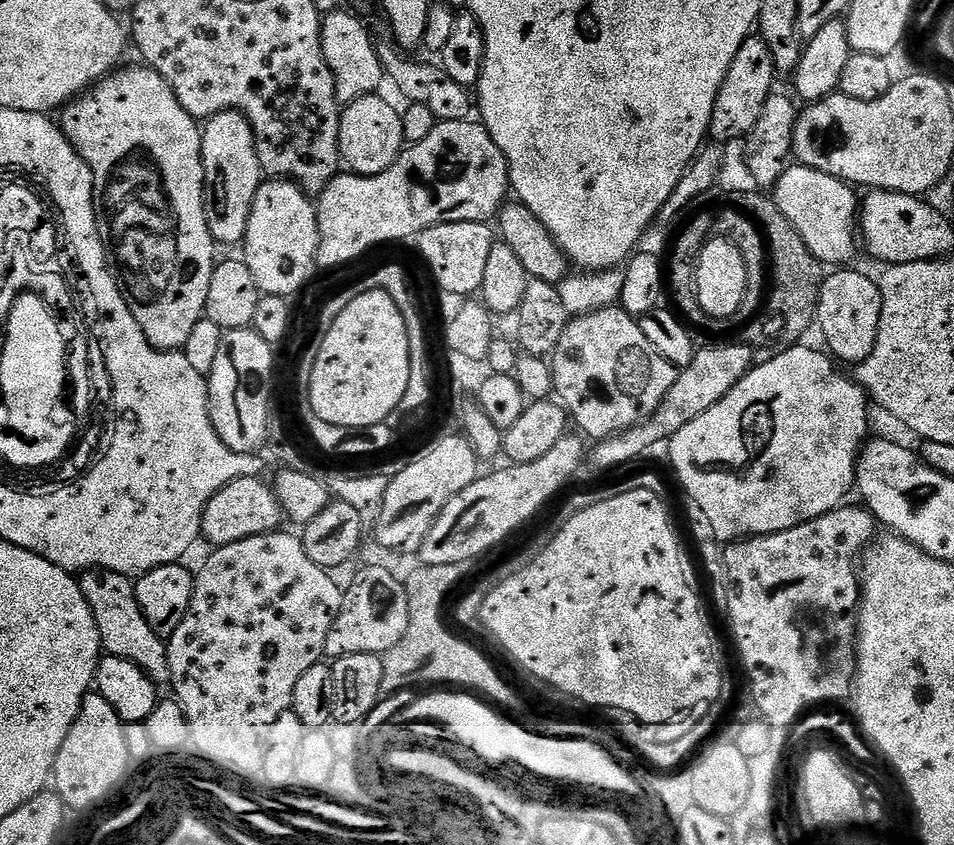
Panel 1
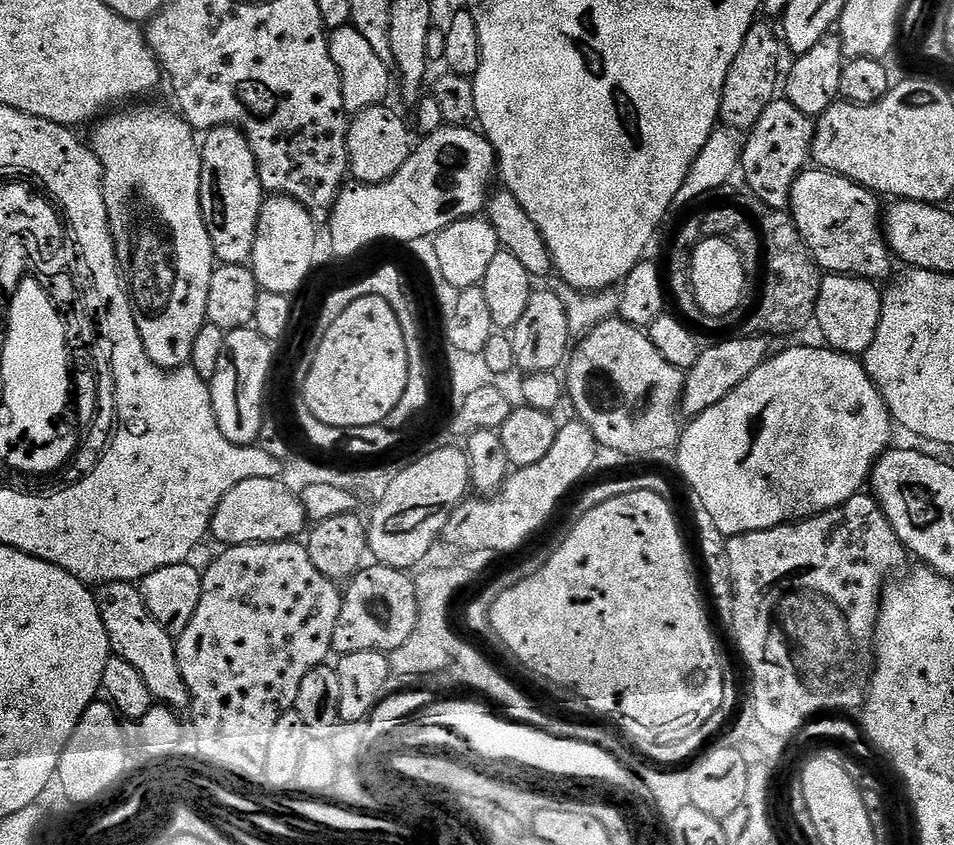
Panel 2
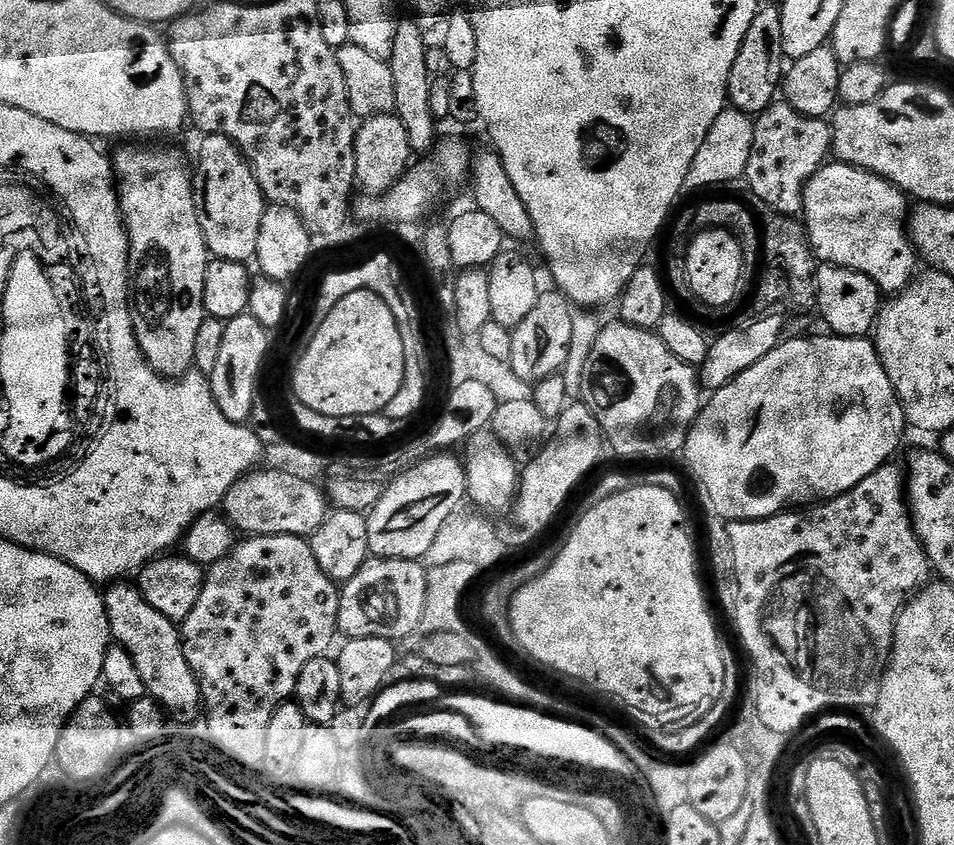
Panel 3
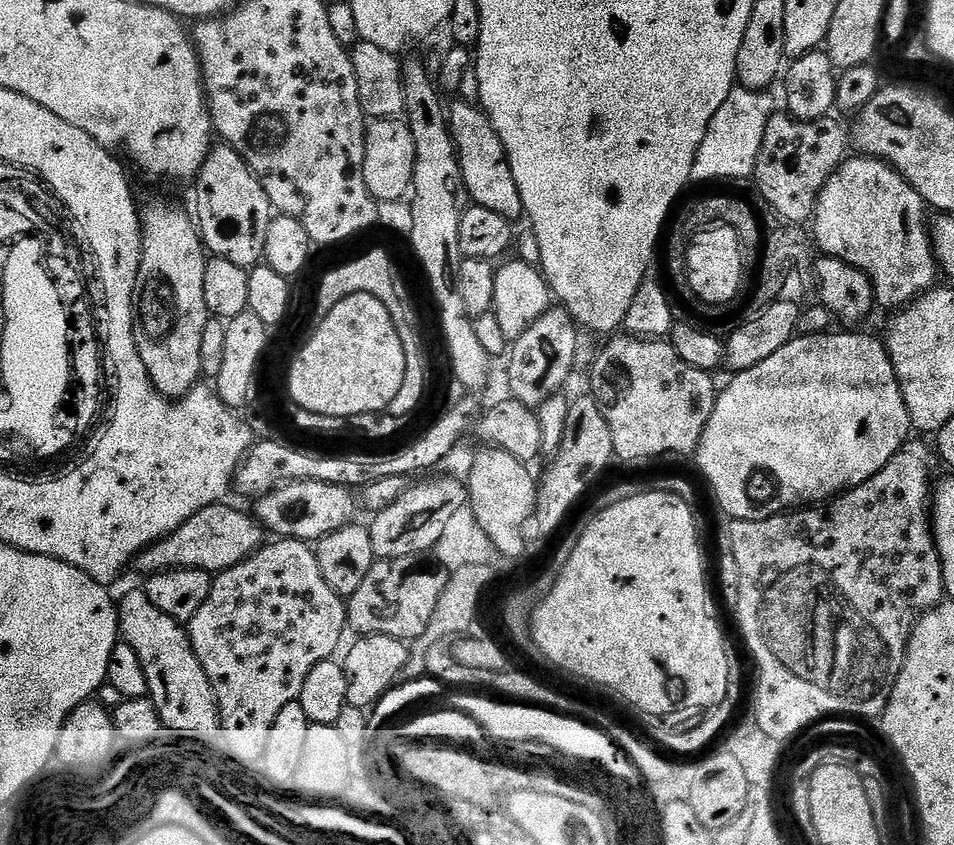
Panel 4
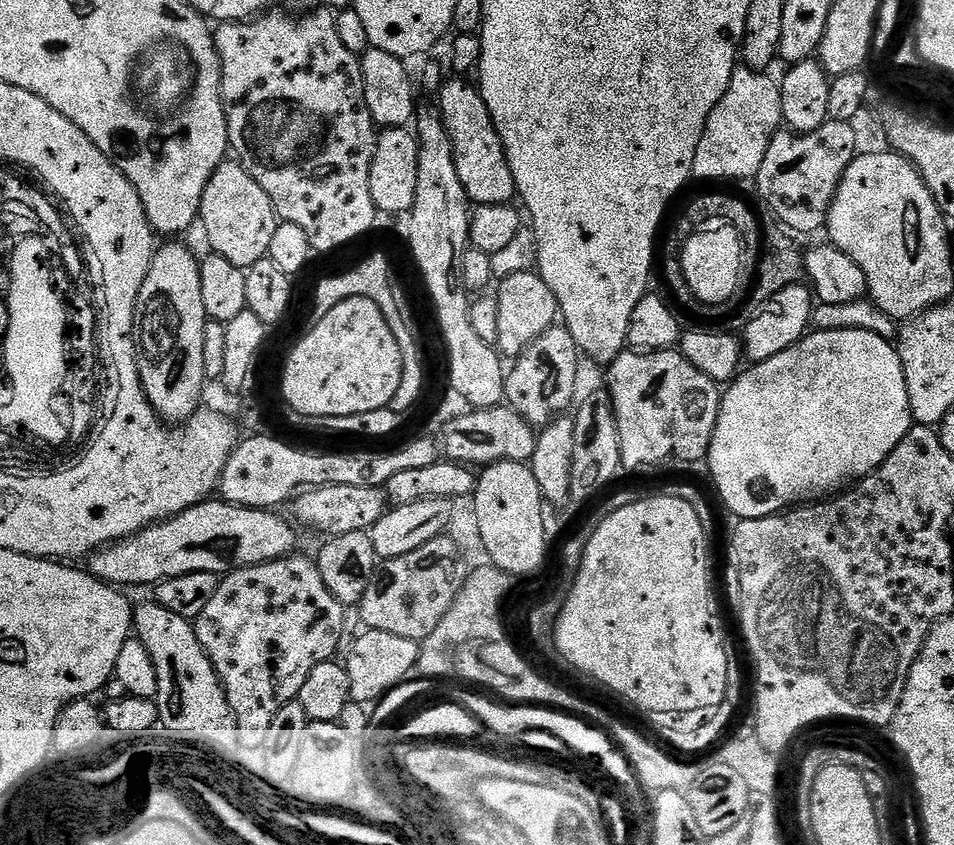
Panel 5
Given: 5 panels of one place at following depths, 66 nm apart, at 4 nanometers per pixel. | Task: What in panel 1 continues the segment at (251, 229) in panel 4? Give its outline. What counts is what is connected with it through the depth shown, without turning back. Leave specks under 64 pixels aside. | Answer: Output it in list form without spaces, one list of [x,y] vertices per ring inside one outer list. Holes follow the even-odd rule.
[[[219,112],[203,125],[202,166],[204,167],[204,209],[210,234],[217,245],[243,245],[250,222],[250,210],[262,183],[256,135],[240,112]]]

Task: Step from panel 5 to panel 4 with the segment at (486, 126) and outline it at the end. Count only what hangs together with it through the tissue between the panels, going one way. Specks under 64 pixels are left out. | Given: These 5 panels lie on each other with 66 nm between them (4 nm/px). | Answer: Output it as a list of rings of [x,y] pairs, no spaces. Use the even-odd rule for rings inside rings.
[[[456,104],[453,108],[451,105],[448,112],[448,127],[452,129],[452,140],[458,149],[464,190],[475,207],[494,210],[494,214],[502,214],[502,218],[519,221],[518,218],[524,216],[522,194],[518,194],[518,182],[514,182],[502,138],[498,138],[483,108],[472,104]]]

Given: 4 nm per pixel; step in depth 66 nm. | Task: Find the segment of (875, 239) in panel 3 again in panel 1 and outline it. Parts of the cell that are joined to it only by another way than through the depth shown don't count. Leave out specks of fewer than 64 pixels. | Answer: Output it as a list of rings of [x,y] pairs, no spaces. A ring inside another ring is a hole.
[[[799,162],[793,163],[778,178],[774,199],[778,210],[790,218],[790,226],[802,234],[802,242],[814,254],[814,258],[825,266],[848,266],[856,256],[858,248],[858,195],[857,189],[845,180],[822,174]]]

